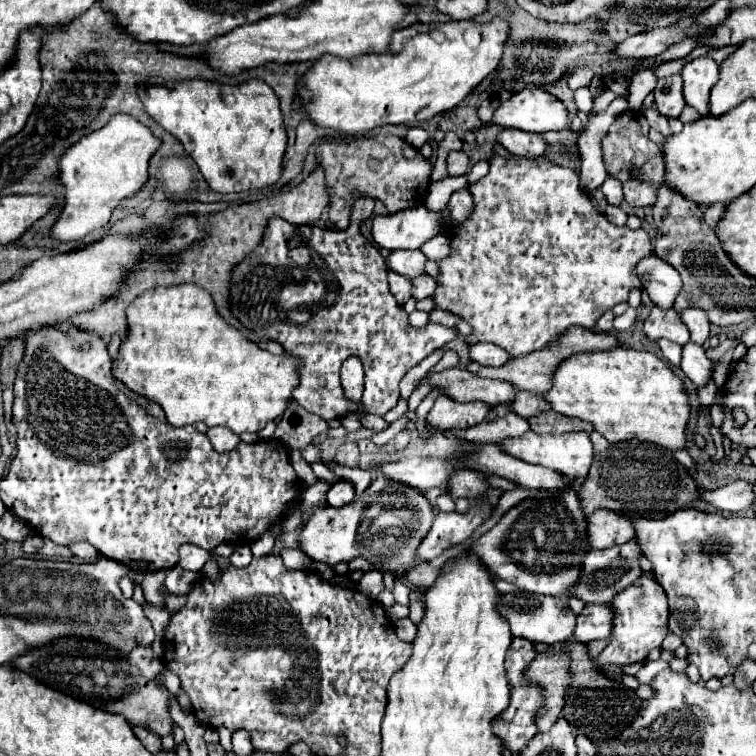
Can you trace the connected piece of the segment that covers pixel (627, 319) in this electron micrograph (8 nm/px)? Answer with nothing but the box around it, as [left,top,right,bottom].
[615,308,635,330]

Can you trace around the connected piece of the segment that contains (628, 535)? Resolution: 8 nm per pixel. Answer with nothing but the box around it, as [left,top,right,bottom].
[589,510,635,548]

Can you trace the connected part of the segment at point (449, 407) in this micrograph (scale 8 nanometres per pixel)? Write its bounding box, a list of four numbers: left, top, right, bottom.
[427,396,491,430]

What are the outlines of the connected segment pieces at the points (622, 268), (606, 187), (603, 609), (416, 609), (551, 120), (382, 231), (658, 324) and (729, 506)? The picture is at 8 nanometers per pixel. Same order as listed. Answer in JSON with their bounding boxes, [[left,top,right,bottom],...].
[[433,156,653,356],[601,176,623,204],[573,602,615,642],[409,588,423,622],[493,88,569,134],[373,206,443,250],[643,306,689,346],[703,480,753,512]]

